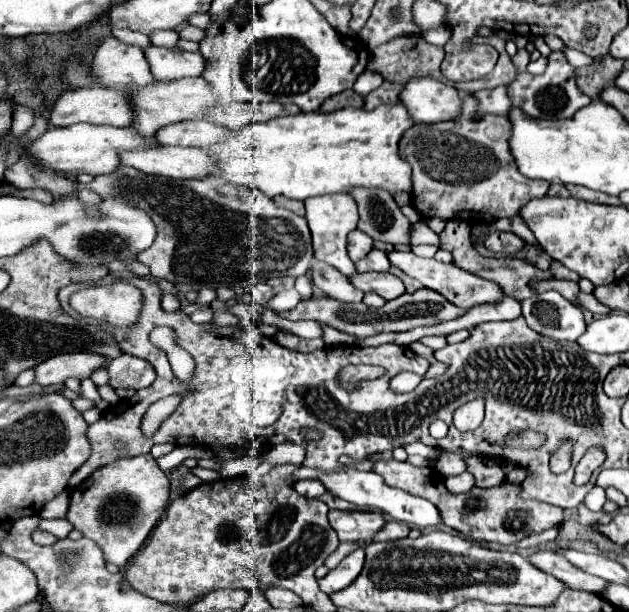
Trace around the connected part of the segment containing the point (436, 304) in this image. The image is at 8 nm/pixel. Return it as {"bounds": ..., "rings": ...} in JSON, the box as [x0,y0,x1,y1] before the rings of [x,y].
{"bounds":[281,288,465,338],"rings":[[[419,288],[413,294],[401,294],[395,300],[385,302],[381,308],[369,308],[363,302],[359,304],[339,304],[337,300],[323,298],[323,300],[301,300],[293,310],[281,312],[287,320],[317,320],[321,324],[331,324],[333,328],[339,328],[341,332],[353,334],[355,338],[367,338],[379,332],[405,332],[417,326],[435,326],[447,320],[455,320],[465,314],[463,308],[455,308],[453,304],[447,304],[439,292],[431,292],[427,288]]]}

